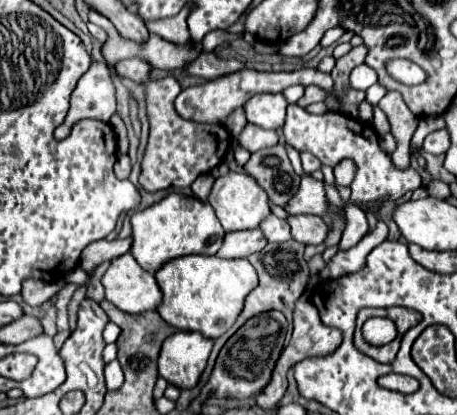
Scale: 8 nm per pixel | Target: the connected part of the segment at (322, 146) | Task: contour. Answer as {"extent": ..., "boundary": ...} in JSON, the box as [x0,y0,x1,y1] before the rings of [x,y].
{"extent":[283,105,422,209],"boundary":[[[297,105],[287,107],[287,121],[283,125],[283,135],[291,147],[297,151],[313,153],[323,165],[335,167],[343,159],[351,159],[355,163],[355,177],[349,185],[351,203],[365,209],[369,203],[389,203],[397,201],[408,191],[415,191],[422,184],[421,177],[415,169],[397,169],[391,157],[381,149],[377,131],[371,125],[361,123],[349,115],[339,111],[327,111],[323,115],[311,115]]]}

